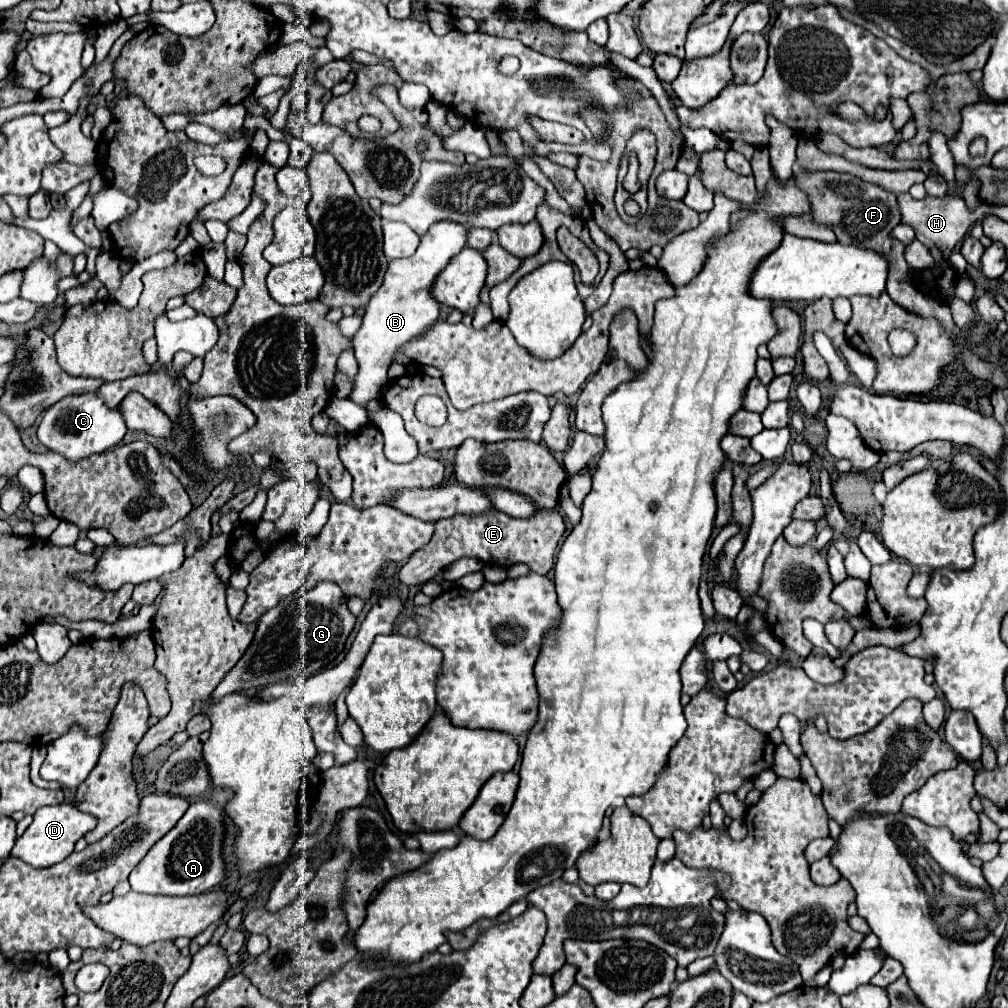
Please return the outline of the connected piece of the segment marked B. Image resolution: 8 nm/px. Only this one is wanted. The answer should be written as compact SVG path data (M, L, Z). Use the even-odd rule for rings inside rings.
M440 220L432 224L428 232L420 238L420 246L410 258L398 258L388 264L384 282L368 302L364 310L364 322L360 330L354 334L354 354L360 364L354 390L350 394L354 402L368 404L370 400L380 398L380 392L388 382L386 372L394 362L394 356L400 350L400 346L404 346L412 338L422 336L440 318L440 302L436 302L432 286L436 276L466 246L468 230L470 228L460 226L460 222Z

